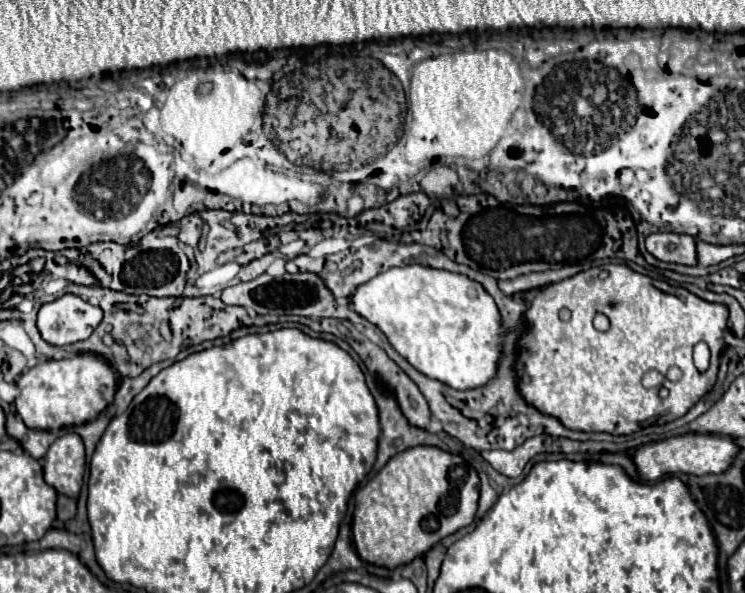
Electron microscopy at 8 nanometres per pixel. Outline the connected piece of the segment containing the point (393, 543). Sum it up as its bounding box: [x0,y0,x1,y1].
[352,446,480,568]

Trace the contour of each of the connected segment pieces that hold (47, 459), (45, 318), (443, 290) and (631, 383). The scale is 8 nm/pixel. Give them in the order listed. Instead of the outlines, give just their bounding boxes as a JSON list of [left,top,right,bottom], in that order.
[[42,434,86,498],[38,294,102,346],[350,264,502,390],[514,264,728,434]]

